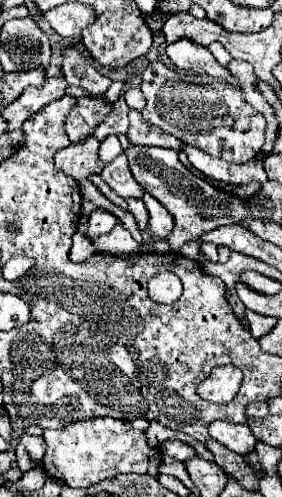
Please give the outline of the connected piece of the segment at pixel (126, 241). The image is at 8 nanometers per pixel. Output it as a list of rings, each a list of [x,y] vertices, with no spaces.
[[[116,224],[116,228],[110,234],[104,234],[92,242],[100,252],[118,250],[118,254],[122,254],[122,252],[134,252],[136,254],[136,250],[138,250],[138,242],[130,236],[130,232],[122,224]]]

